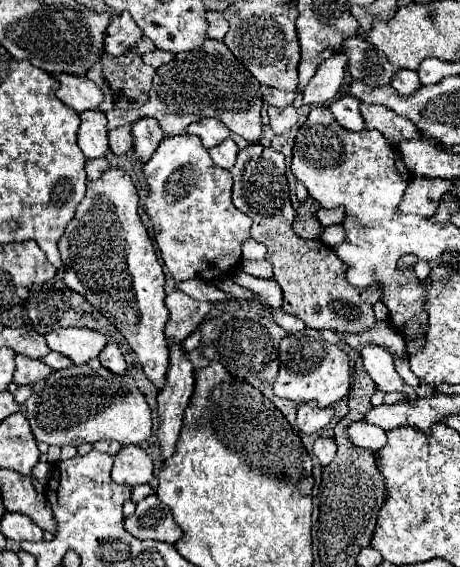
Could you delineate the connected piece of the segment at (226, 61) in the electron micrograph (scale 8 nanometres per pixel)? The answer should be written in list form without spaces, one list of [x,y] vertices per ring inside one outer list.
[[[206,40],[200,50],[182,52],[172,62],[160,66],[150,88],[150,98],[140,110],[110,110],[106,112],[108,130],[138,122],[140,118],[158,120],[164,136],[186,134],[188,124],[202,118],[218,118],[226,128],[246,142],[256,144],[262,136],[262,92],[260,82],[234,58],[234,54],[220,40]]]

